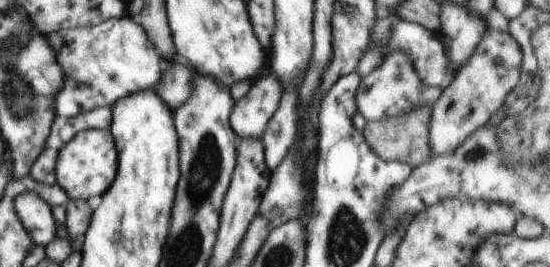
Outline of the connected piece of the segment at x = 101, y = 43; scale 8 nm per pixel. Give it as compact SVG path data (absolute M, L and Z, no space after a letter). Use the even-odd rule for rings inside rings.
M129 16L95 27L62 29L46 34L64 71L64 88L54 99L54 127L98 107L112 107L119 99L162 82L163 59L147 39L143 28Z

